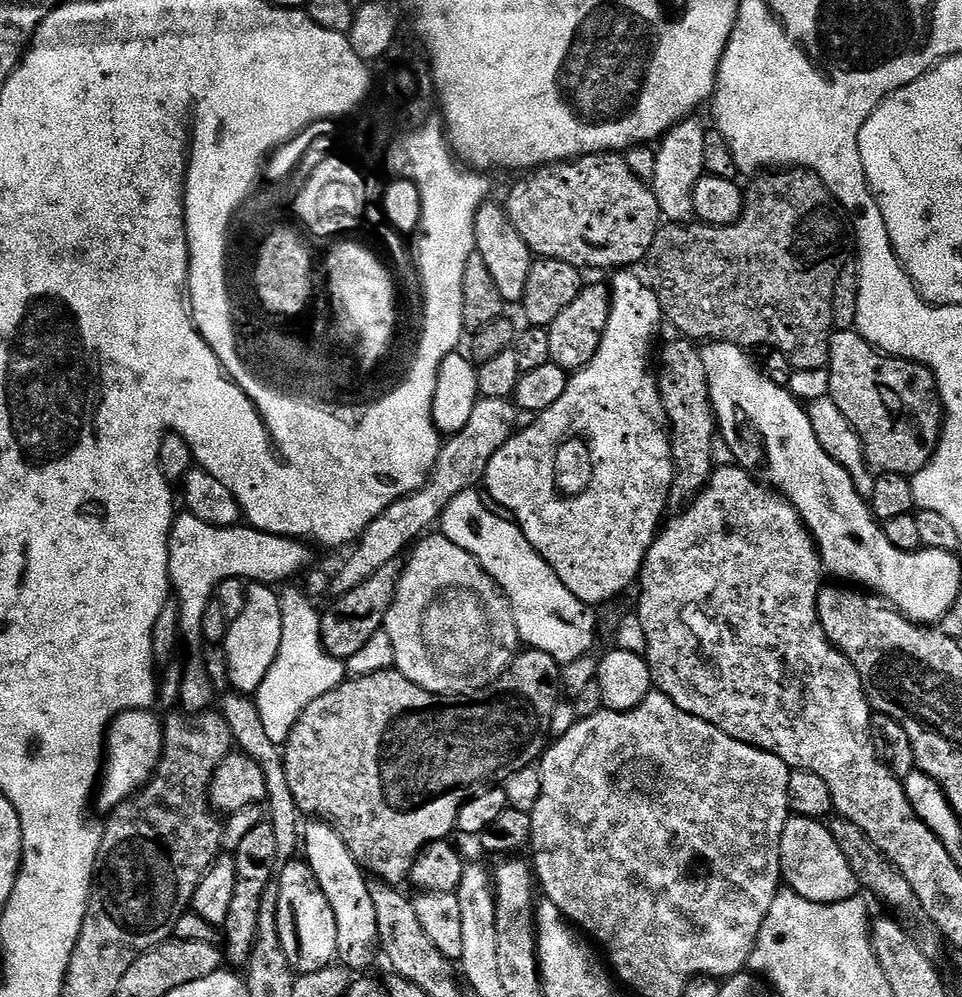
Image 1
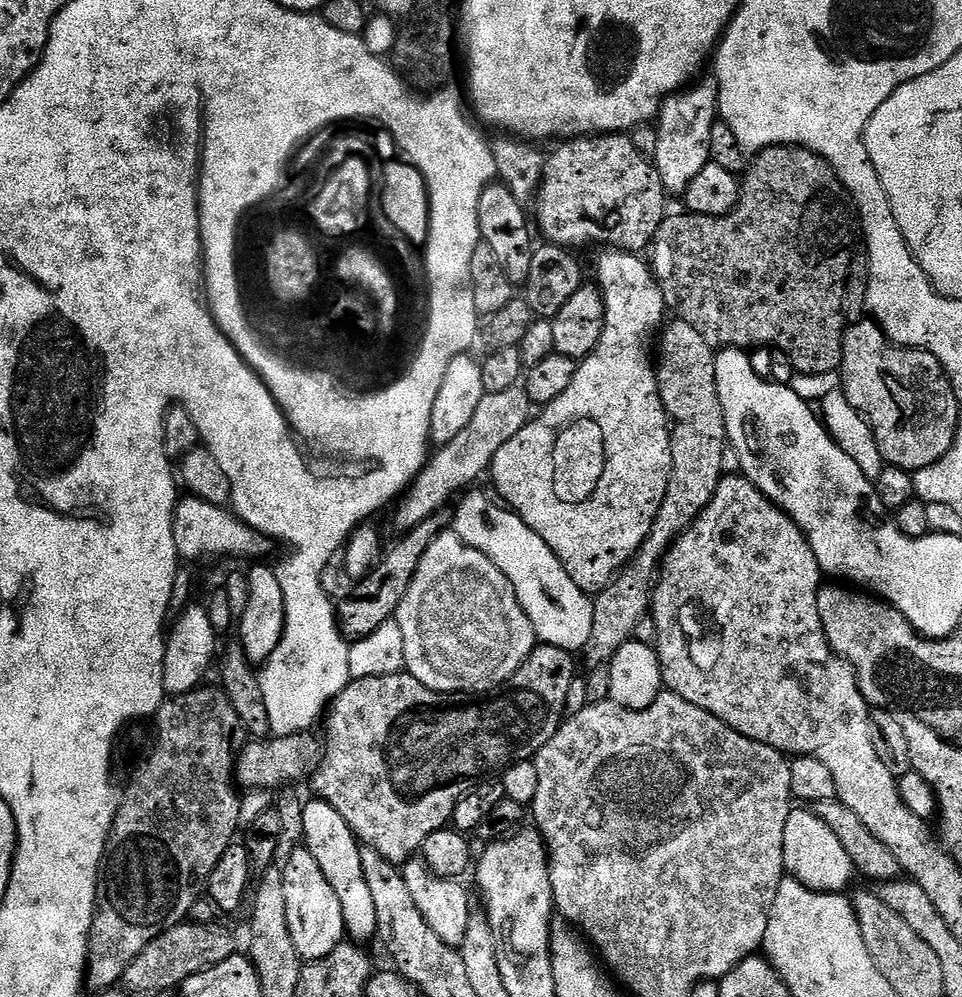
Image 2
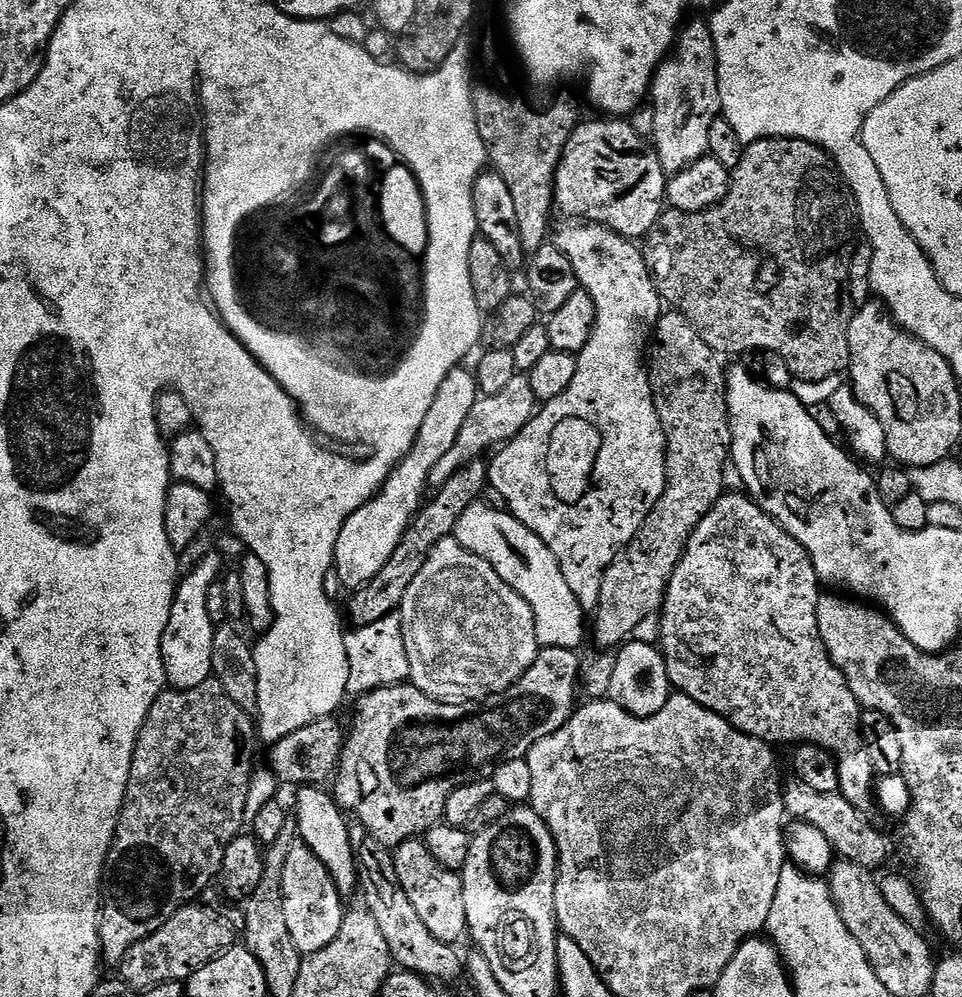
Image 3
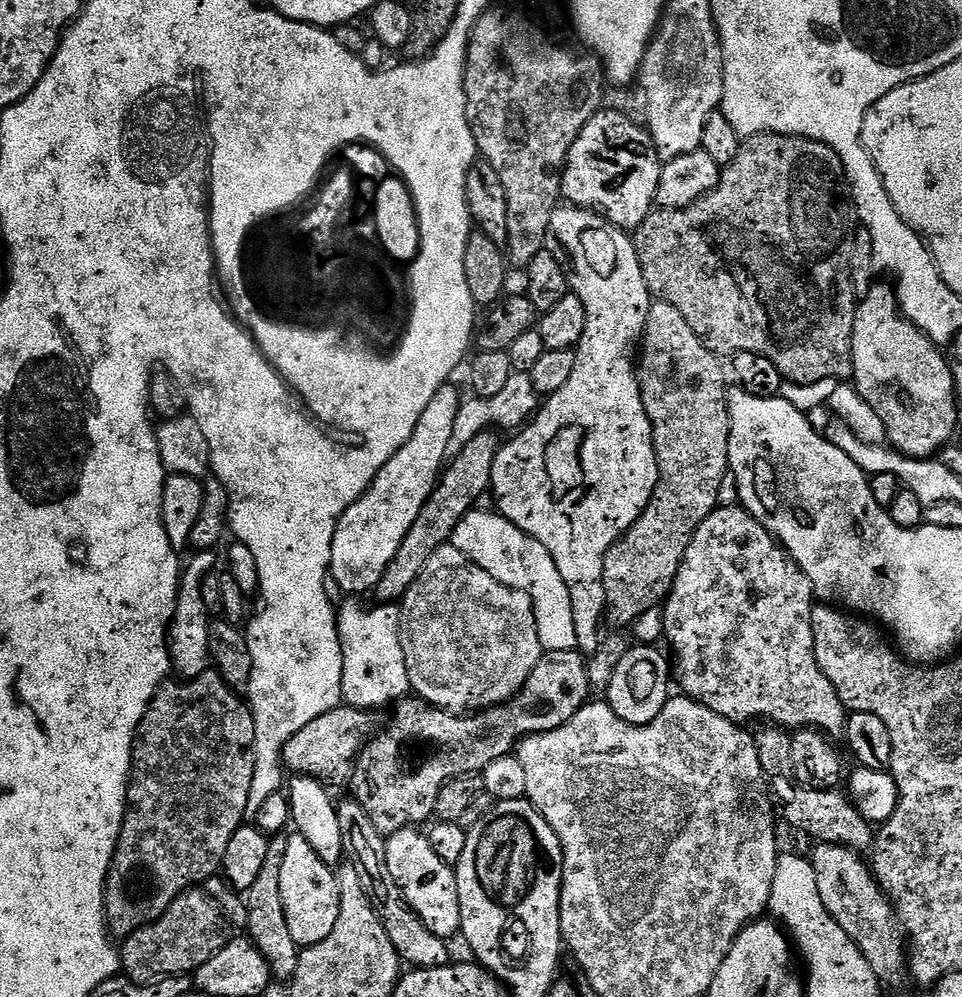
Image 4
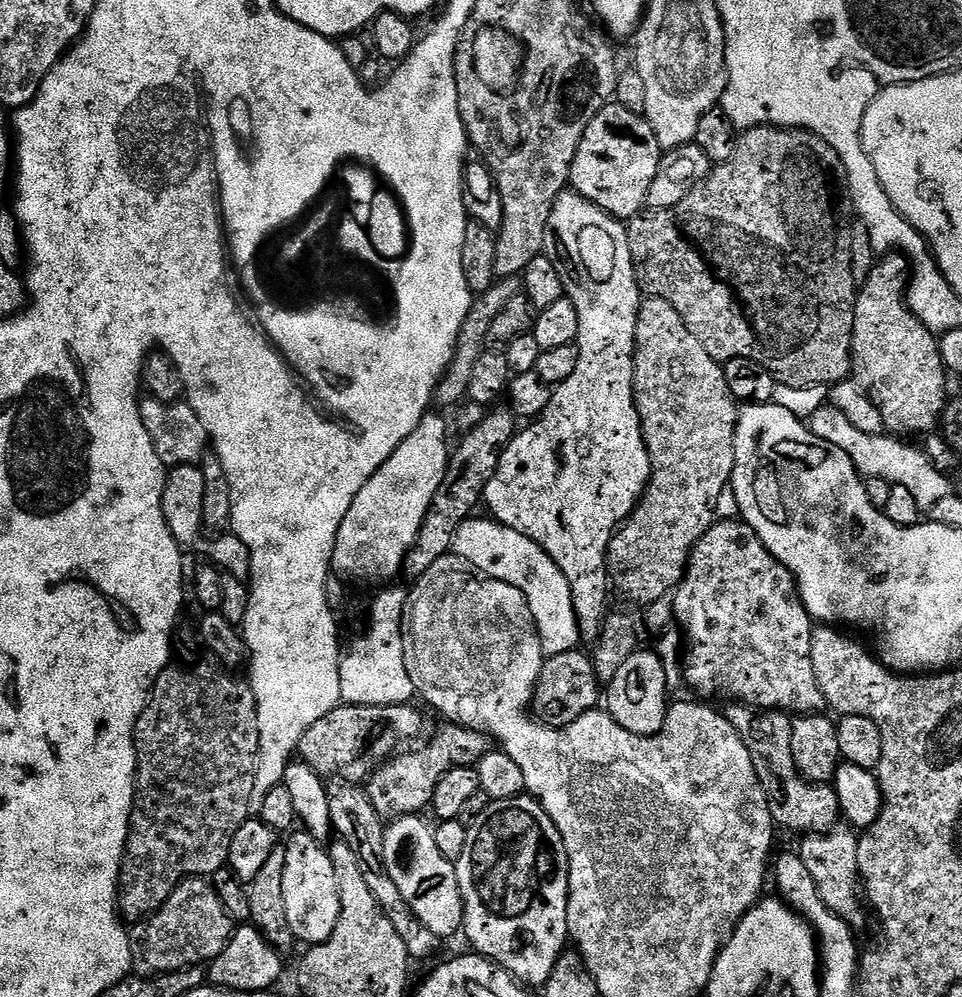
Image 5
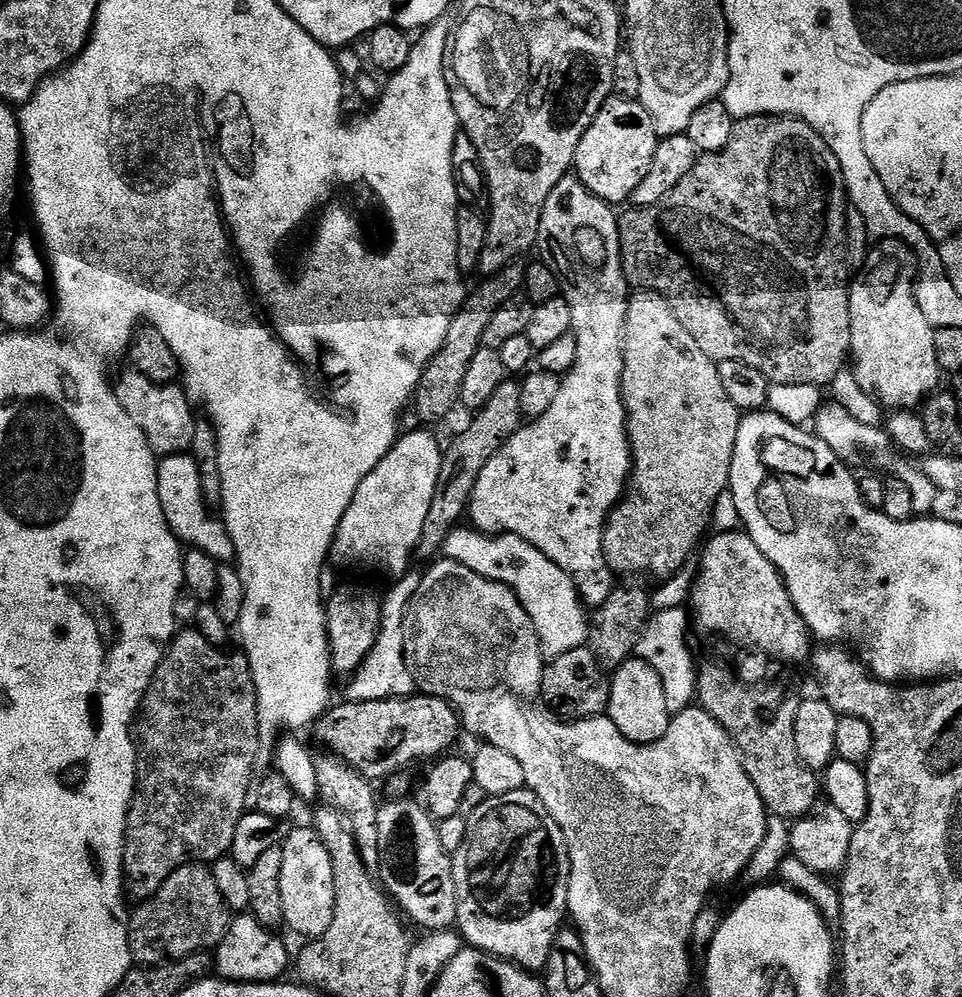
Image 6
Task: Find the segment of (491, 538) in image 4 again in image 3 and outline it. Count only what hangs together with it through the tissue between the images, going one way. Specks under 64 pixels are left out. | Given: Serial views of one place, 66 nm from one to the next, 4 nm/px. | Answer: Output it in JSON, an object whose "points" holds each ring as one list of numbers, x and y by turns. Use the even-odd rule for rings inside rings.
{"points":[[484,503,472,504,470,510,458,518,454,539,470,550,470,554,490,562,498,578,526,598,530,610,534,610,536,638,543,647,579,649,584,636,586,640,586,613,578,598,574,598,574,590,570,590,566,578,562,578,554,554,538,534,522,526,511,512]]}

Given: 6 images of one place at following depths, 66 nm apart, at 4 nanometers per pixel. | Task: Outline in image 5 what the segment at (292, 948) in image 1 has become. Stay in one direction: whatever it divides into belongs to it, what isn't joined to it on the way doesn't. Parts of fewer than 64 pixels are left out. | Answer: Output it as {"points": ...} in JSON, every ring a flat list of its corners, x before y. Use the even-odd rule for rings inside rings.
{"points":[[296,831,287,837,289,840,283,845,286,850,286,871,282,874,282,895,286,906,286,922,290,922,293,937,299,943,301,940,304,946,311,946,326,942,326,938,334,934,342,902,338,878,334,878,334,862,327,847,308,832]]}

